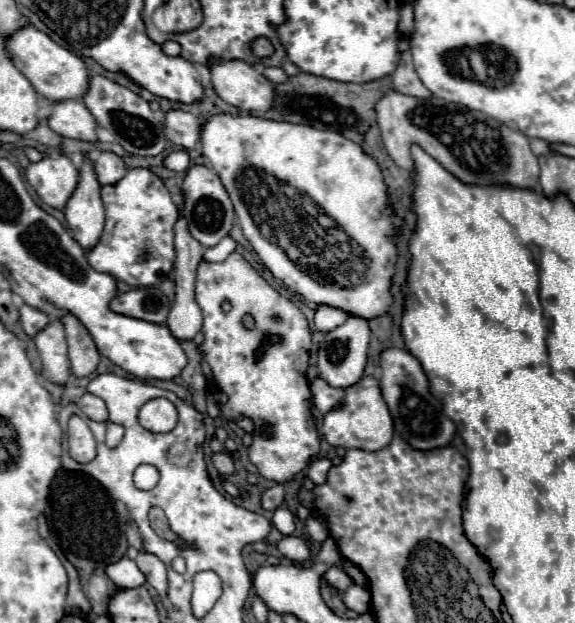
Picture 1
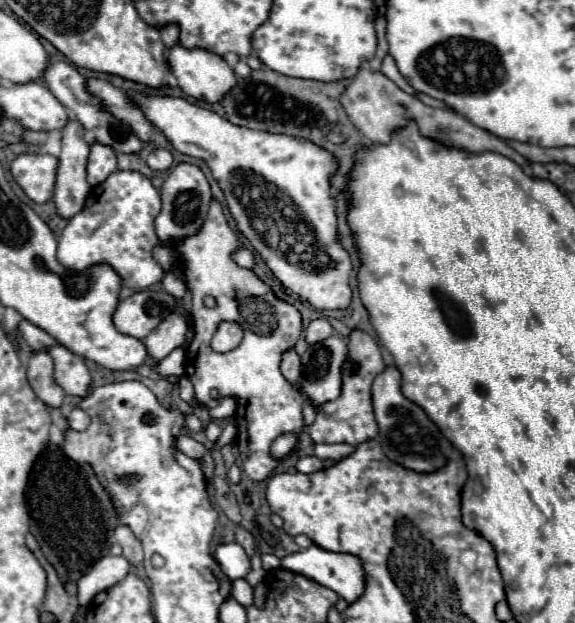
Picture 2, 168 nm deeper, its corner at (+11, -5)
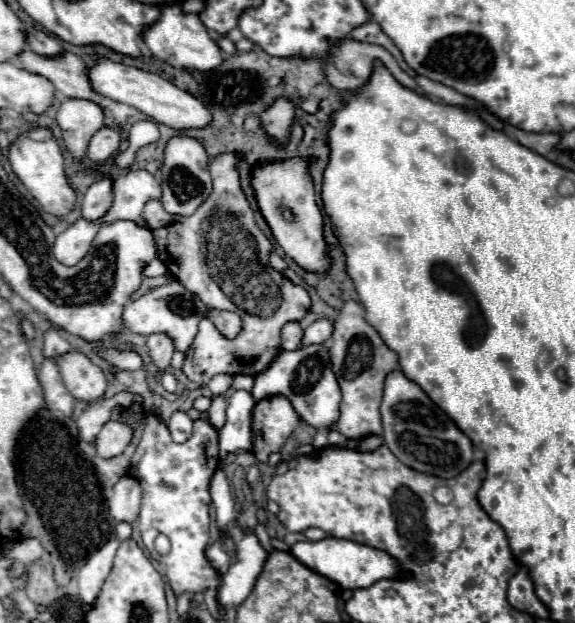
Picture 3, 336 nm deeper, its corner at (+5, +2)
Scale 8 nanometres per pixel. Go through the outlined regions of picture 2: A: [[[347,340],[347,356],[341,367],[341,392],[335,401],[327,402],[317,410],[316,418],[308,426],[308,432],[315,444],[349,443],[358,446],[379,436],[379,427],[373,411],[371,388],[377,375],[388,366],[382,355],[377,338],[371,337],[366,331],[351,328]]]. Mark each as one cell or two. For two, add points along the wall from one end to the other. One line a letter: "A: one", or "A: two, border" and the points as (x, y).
A: one

